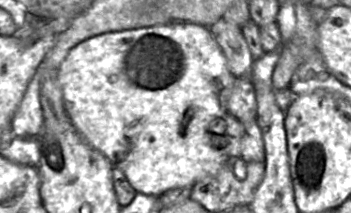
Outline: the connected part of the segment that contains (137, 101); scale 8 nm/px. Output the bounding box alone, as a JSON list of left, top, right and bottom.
[58,22,234,196]

